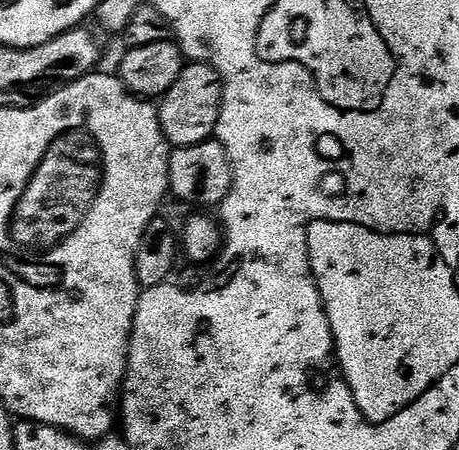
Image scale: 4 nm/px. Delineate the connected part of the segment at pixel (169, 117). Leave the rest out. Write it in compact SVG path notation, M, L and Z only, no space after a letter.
M199 63L185 64L178 79L174 79L174 87L170 87L170 91L166 91L158 101L160 126L169 146L190 147L209 140L220 121L223 98L224 88L214 67Z

